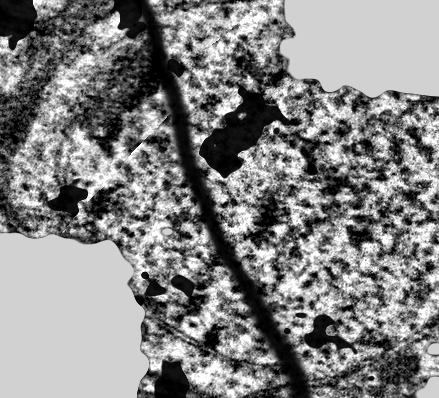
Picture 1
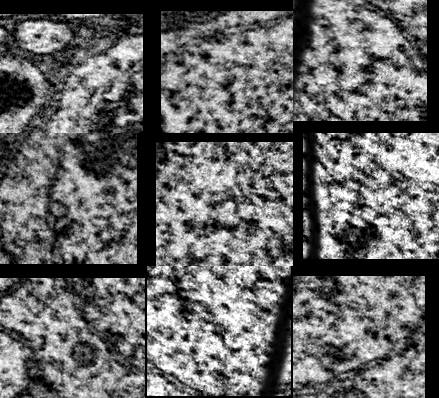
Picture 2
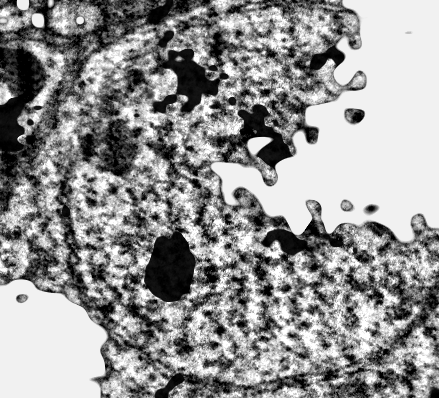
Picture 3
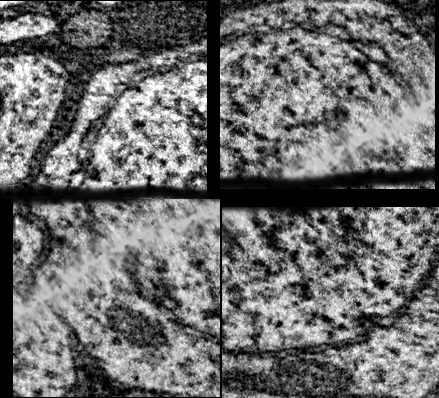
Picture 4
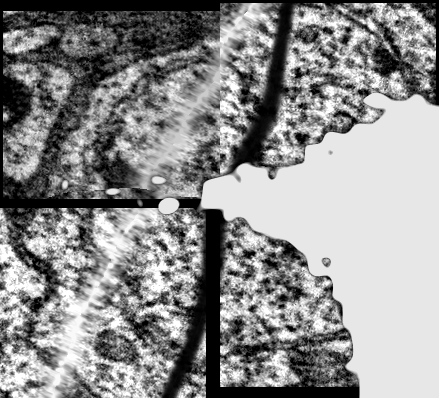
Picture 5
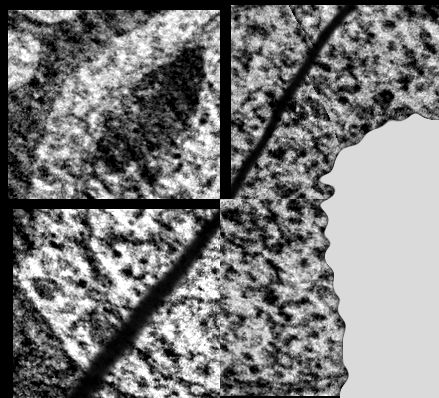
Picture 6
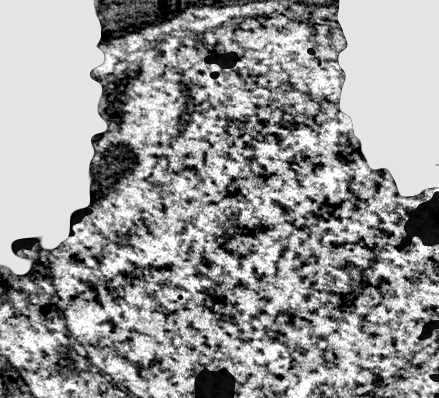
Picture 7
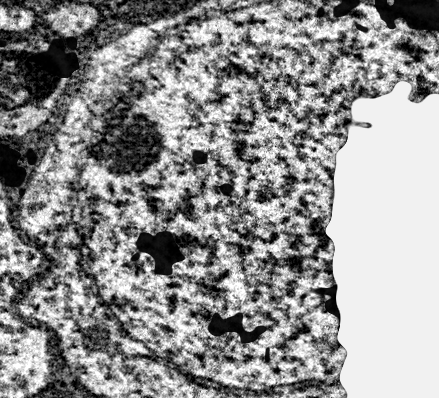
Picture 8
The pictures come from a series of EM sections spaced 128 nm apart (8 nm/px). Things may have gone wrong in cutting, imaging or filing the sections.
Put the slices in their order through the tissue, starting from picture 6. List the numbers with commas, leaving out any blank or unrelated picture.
6, 1, 7, 2, 8, 3, 5, 4

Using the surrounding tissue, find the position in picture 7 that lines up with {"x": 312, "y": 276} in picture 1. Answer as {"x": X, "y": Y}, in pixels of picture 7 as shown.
{"x": 301, "y": 320}

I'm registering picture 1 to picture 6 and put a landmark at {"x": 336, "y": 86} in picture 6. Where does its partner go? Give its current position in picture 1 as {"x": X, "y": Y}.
{"x": 338, "y": 101}

